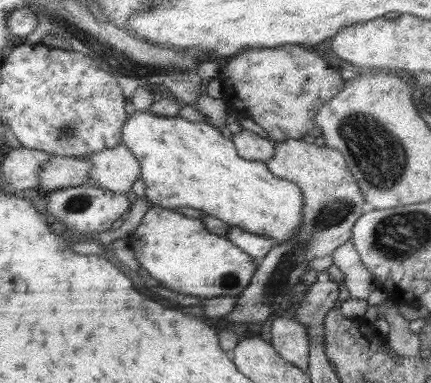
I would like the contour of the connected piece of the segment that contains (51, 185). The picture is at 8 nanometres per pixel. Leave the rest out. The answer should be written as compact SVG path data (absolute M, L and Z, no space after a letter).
M51 155L39 172L42 194L91 183L91 162L84 158Z

